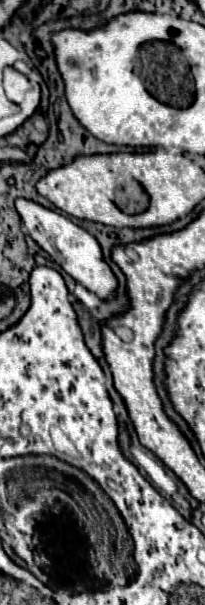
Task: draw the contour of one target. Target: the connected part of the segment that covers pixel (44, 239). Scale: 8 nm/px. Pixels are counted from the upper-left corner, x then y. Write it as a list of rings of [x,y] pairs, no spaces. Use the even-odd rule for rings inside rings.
[[[18,198],[16,210],[22,216],[22,224],[24,224],[26,234],[32,236],[40,244],[40,248],[46,250],[62,266],[62,270],[66,270],[76,282],[80,282],[84,288],[94,292],[98,298],[102,298],[102,300],[114,298],[116,288],[118,288],[118,280],[102,256],[102,248],[100,248],[98,240],[90,232],[76,226],[64,214],[58,214],[54,210],[48,210],[44,206],[30,202],[30,200],[24,200],[24,198]]]

